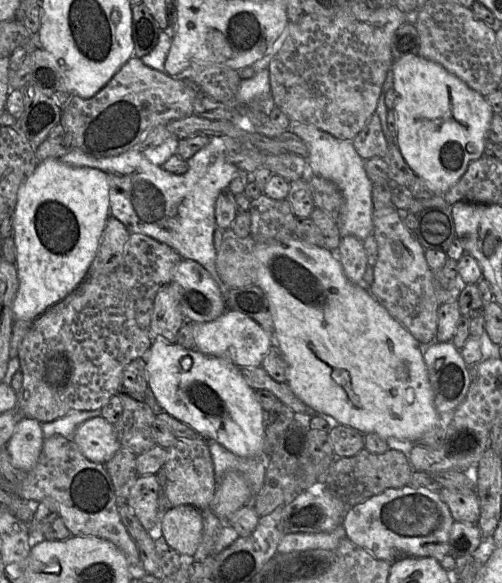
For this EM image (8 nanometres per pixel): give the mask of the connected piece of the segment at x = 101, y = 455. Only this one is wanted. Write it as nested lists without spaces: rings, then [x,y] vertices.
[[[102,416],[80,424],[73,441],[89,461],[103,465],[121,448],[113,424]]]

